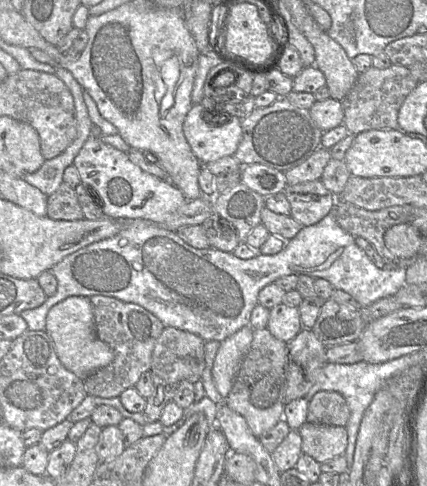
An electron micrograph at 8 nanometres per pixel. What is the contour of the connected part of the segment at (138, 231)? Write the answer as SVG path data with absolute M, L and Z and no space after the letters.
M333 210L318 223L302 227L295 237L285 242L284 248L279 253L264 255L258 252L251 259L240 259L232 252L224 252L212 247L196 249L181 240L176 232L164 229L153 221L113 220L121 223L118 234L79 249L50 269L57 280L55 294L47 297L39 307L24 310L19 314L27 323L29 330L45 330L45 319L49 309L67 297L107 296L142 306L155 315L165 327L174 327L196 334L205 342L211 340L222 342L241 328L250 325L251 313L258 304L259 292L284 276L308 275L325 279L334 289L350 294L361 307L366 307L381 298L394 296L406 283L406 268L378 268L356 244L355 238L337 224Z

